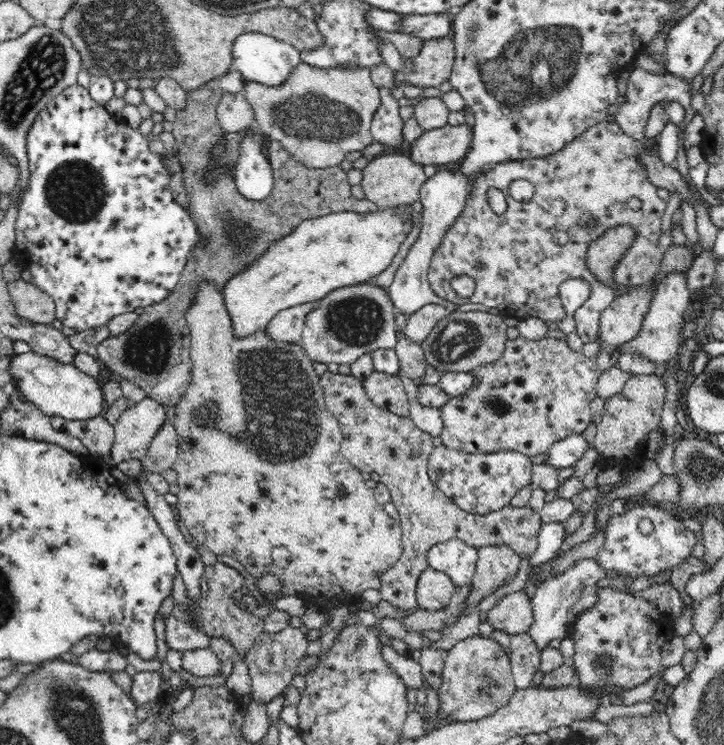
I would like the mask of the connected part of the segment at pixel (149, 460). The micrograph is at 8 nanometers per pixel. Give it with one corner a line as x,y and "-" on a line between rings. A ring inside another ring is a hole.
176,406
166,410
166,422
160,428
160,432
154,436
152,444
148,446
148,454
142,458
142,466
148,472
162,474
162,472
174,470
174,462
178,458
178,434
172,426
174,412
176,412

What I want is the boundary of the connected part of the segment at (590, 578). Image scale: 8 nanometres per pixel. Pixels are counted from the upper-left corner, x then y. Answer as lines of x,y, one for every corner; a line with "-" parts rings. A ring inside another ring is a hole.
584,558
576,562
572,568
568,568
564,574
556,574
554,578
544,580
532,598
532,610
534,610
534,624
530,628
530,636
536,642
538,650
544,652
552,640
566,640
570,632
566,632
566,618
568,610
580,600
582,590
588,586
596,586
600,580
604,580
608,574
608,568
602,568
596,558

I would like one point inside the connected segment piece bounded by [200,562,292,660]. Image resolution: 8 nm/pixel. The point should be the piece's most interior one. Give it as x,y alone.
224,613

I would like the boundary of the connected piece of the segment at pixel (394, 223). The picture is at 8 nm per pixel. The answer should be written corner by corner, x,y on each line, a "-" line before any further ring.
412,206
410,208
398,208
398,210
378,210
376,214
354,214
354,212
340,212
340,214
328,214
322,218
310,218
304,220
292,234
278,240
260,256
260,260
252,262
250,268
236,274
228,284
224,286
222,294
226,300
228,314
232,318
232,330
236,338
244,338
248,334
264,332
272,318
278,312
284,312
286,308
318,302
330,292
338,288
348,288
354,284
366,284
372,276
380,276
390,262
396,258
400,246
408,238
412,230

